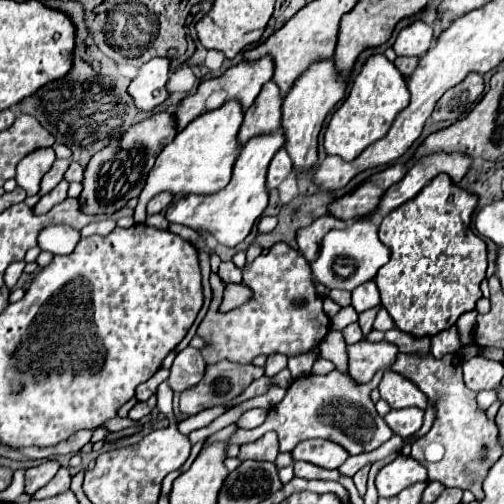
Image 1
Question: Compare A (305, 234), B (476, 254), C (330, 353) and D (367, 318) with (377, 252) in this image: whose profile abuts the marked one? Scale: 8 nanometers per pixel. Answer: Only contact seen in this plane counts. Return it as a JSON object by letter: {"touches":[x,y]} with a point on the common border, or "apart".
{"A":{"touches":[325,234]},"B":{"touches":[386,246]},"C":"apart","D":"apart"}

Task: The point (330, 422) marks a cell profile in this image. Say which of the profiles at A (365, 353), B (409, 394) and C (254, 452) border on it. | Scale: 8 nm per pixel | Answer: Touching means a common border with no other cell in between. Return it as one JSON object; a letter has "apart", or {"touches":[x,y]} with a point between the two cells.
{"A":{"touches":[363,382]},"B":{"touches":[381,378]},"C":{"touches":[264,434]}}

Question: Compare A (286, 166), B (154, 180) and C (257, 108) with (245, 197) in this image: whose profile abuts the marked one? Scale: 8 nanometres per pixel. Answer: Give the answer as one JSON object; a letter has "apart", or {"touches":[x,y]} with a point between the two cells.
{"A":{"touches":[268,167]},"B":{"touches":[221,188]},"C":{"touches":[260,134]}}

